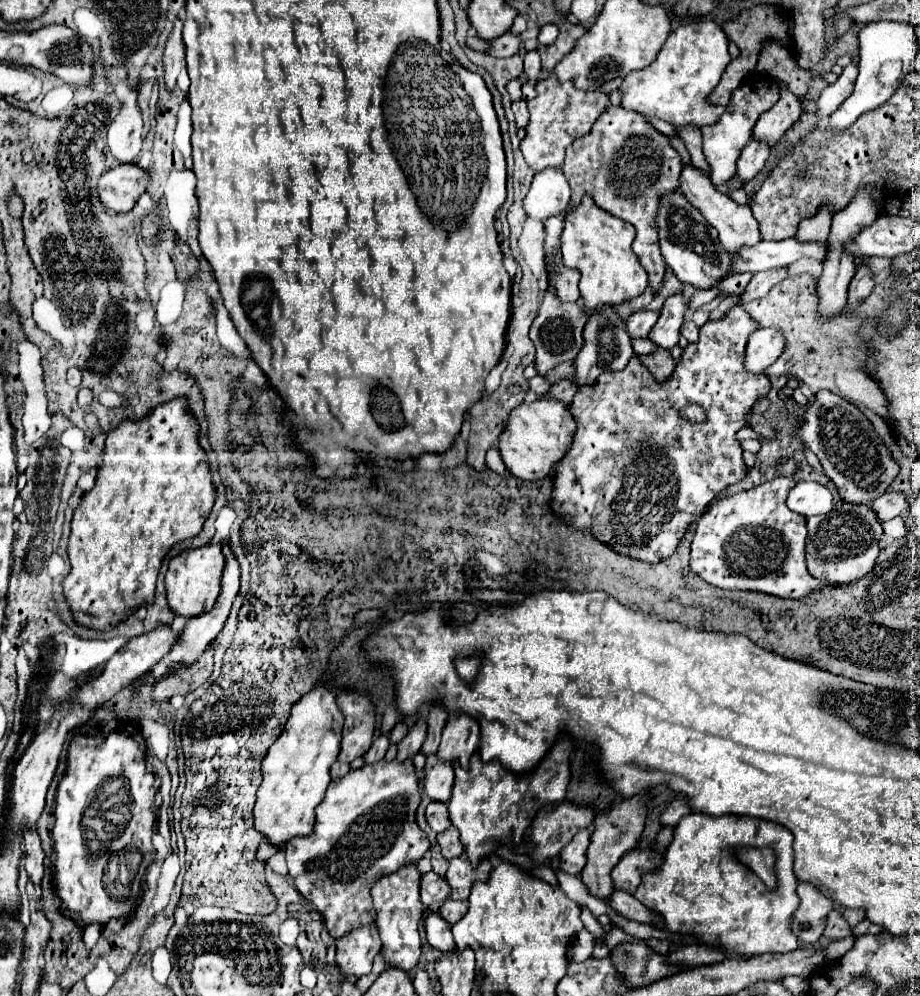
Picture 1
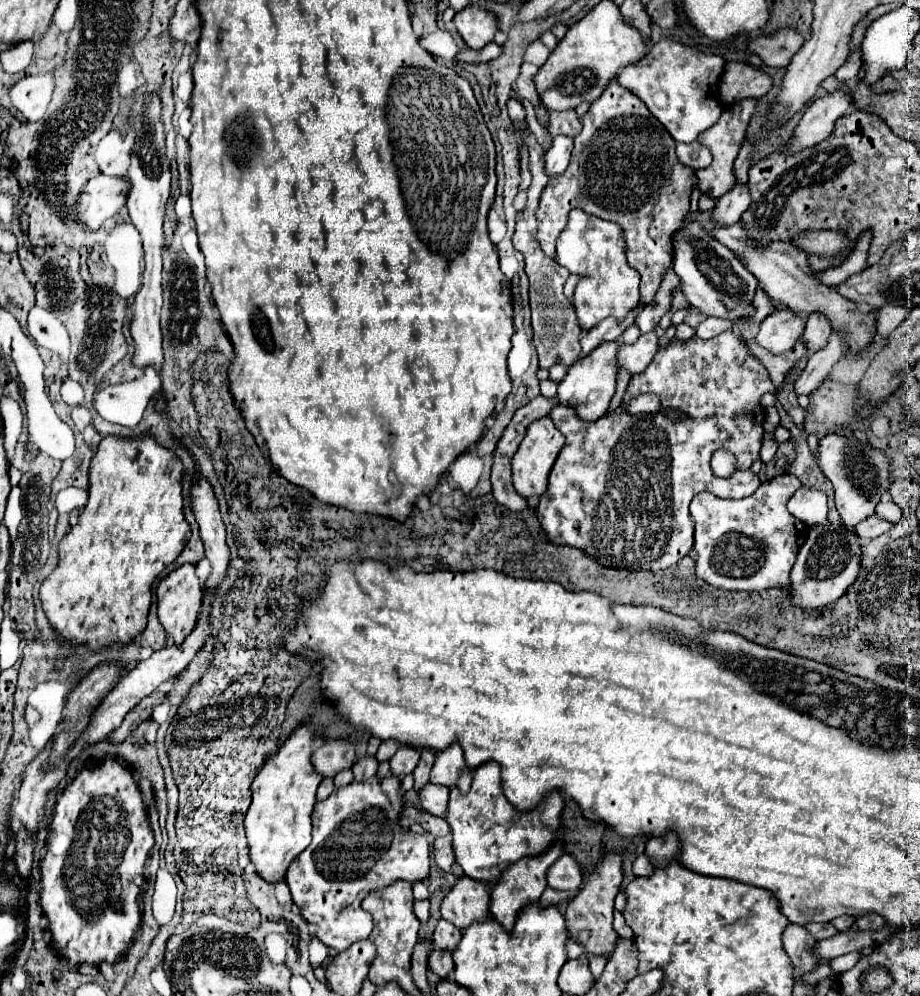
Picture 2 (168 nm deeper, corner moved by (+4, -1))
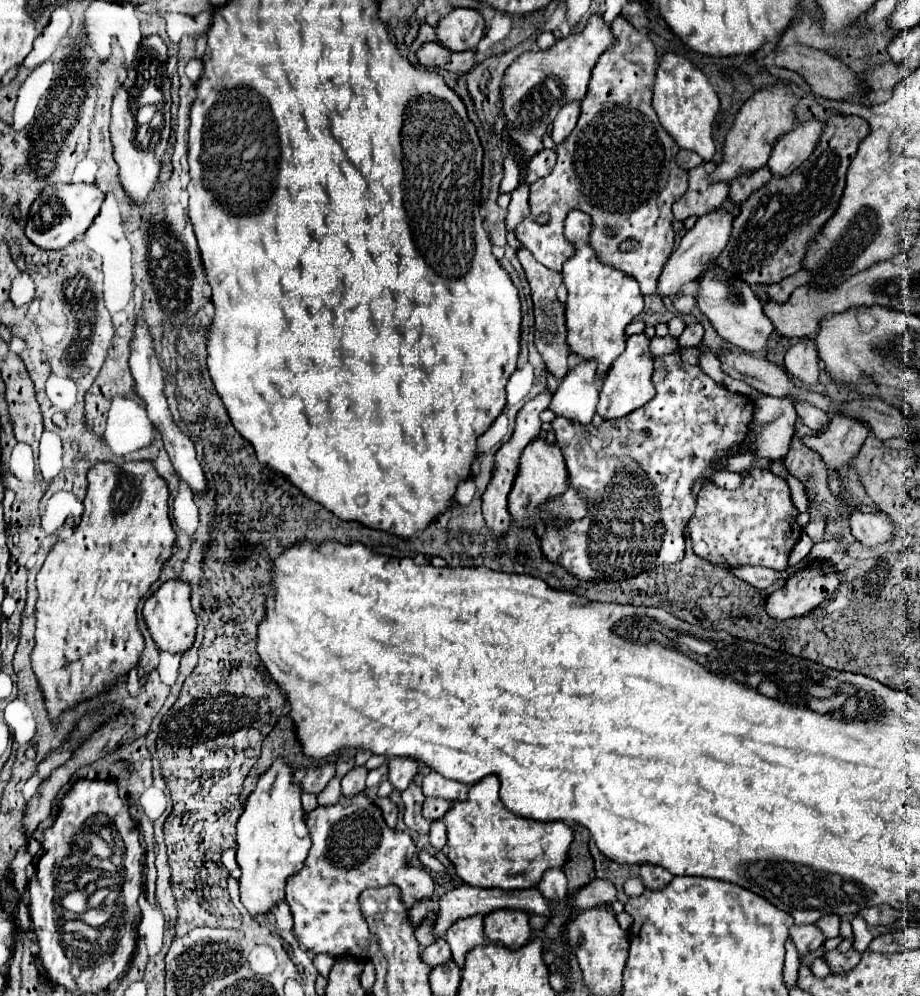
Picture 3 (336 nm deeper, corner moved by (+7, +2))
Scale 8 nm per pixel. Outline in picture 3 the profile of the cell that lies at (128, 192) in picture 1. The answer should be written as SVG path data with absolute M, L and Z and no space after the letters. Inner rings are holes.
M56 184L44 188L30 208L26 236L46 250L60 250L82 236L94 222L104 202L104 192L96 184Z

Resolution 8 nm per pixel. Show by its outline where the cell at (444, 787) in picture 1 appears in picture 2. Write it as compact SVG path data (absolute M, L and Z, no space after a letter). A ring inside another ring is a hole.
M427 783L427 787L421 789L421 793L419 793L419 801L421 801L421 809L425 813L437 815L437 817L445 817L447 801L449 801L449 789L447 787L437 787L433 783Z

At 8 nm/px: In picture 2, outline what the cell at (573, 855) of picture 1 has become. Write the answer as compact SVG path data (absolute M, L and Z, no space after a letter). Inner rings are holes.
M563 853L547 871L547 885L553 889L575 893L581 887L581 883L583 883L583 875L573 855Z

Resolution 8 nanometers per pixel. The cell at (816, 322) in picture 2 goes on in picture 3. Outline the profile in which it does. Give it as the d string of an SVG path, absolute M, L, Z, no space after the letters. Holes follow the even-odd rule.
M800 340L796 342L784 358L784 366L790 374L794 374L796 378L800 378L802 382L816 382L818 378L818 348L814 340Z

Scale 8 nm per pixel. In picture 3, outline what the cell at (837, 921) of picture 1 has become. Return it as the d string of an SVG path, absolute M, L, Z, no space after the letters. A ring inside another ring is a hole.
M794 924L790 928L790 936L792 936L800 956L808 954L810 950L818 950L824 942L824 936L822 936L822 932L818 932L816 924L800 924L800 926Z

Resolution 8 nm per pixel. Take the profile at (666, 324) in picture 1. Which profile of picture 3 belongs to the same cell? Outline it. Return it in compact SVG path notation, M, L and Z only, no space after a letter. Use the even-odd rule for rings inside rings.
M634 334L626 340L626 350L620 354L620 358L614 360L608 374L604 376L604 384L600 390L600 402L596 406L596 412L604 420L622 418L630 414L632 410L648 404L654 398L654 386L650 382L652 376L652 352L650 352L650 340L644 334Z

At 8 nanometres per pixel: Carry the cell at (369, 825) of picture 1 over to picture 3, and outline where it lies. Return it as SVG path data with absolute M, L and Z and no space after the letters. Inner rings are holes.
M360 792L358 796L340 796L338 804L334 806L318 806L306 818L312 848L304 862L304 868L286 880L286 902L290 904L294 916L294 936L300 940L302 946L316 954L334 954L334 956L356 956L366 958L368 942L372 938L366 920L362 918L358 896L364 888L380 888L388 884L396 884L402 890L406 908L412 908L414 902L430 898L434 892L434 882L426 870L412 868L412 858L418 856L418 848L408 832L396 832L388 828L384 822L382 810Z

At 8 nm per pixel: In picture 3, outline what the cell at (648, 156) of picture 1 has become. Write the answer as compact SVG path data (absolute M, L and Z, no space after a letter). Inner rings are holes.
M616 16L612 22L612 34L616 36L616 44L608 48L598 64L592 70L592 78L588 84L588 94L584 96L580 108L580 118L572 134L556 148L558 160L554 170L538 178L534 184L530 184L530 216L516 228L516 238L522 246L526 246L534 258L538 258L540 264L544 264L550 270L562 270L562 264L574 254L574 246L566 242L562 234L562 222L566 214L572 208L578 208L592 216L594 230L590 234L590 242L598 254L598 258L614 266L630 276L634 276L640 284L642 294L654 294L656 282L662 272L664 262L674 250L674 238L676 232L672 228L674 216L672 216L672 204L684 196L686 184L688 184L688 172L682 170L676 164L678 144L666 134L662 128L654 108L652 108L652 84L654 84L654 72L658 64L658 54L642 30L634 28L624 16ZM548 214L546 224L538 224L538 216ZM626 238L636 238L640 246L632 252L620 252L620 242Z

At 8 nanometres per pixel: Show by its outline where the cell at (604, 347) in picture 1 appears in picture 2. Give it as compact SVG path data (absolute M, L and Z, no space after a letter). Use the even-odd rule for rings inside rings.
M615 341L599 345L591 355L571 365L569 373L561 381L557 389L557 399L561 405L571 407L581 421L595 421L601 415L605 415L605 411L609 409L611 397L615 393L615 381L617 381L617 359L615 359L617 349L619 345Z

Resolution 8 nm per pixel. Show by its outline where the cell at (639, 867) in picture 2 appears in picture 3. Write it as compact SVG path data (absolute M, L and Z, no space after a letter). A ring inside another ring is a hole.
M628 878L624 884L624 892L628 896L640 896L644 892L644 884L640 878Z

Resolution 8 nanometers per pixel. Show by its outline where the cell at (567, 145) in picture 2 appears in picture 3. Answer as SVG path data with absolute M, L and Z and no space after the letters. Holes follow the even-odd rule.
M572 102L572 104L566 104L556 120L554 120L554 128L552 128L552 140L554 144L558 146L562 140L566 140L566 136L574 130L576 126L576 120L578 120L578 114L580 114L580 104L578 102Z

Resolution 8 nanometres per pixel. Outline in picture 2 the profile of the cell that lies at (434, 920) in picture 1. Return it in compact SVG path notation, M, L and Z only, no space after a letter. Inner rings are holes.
M433 949L431 957L429 957L429 969L431 969L439 979L449 979L451 971L455 969L455 963L453 963L451 953Z

